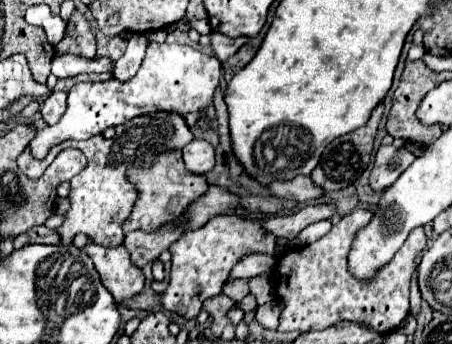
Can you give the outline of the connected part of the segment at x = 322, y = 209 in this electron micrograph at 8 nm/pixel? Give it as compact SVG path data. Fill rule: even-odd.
M328 202L314 204L314 206L304 206L304 208L300 208L292 214L268 218L264 222L264 228L270 230L274 236L286 236L288 240L294 240L302 228L306 228L312 222L332 218L334 212L336 212L336 206L328 204Z

